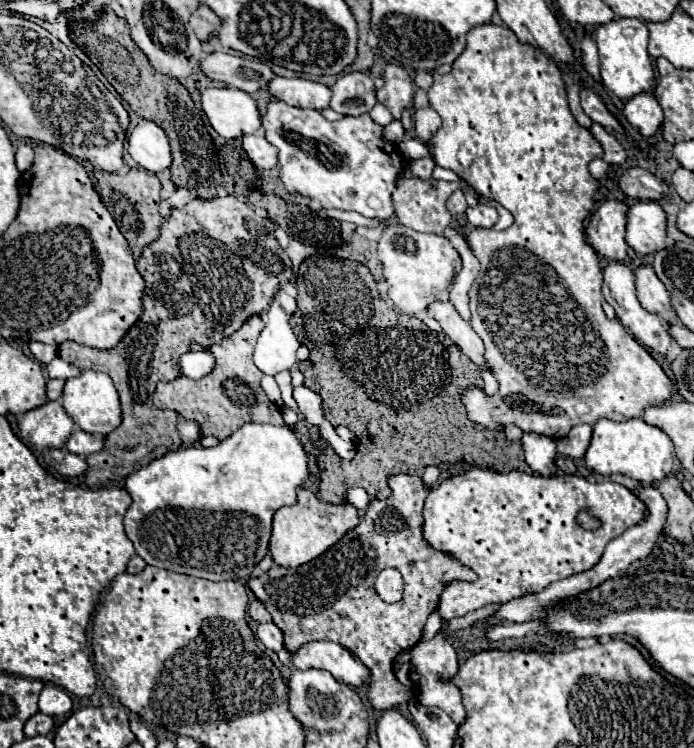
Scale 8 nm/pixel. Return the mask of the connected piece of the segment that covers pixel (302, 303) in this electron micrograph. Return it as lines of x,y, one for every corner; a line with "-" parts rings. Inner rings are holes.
316,256
316,258
306,258
300,266
298,272
298,280
296,280
296,288
298,288
298,312
290,318
290,324
294,328
296,338
306,344
310,348
310,360
312,360
312,368
308,368
304,372
304,384
312,390
318,390
318,394
324,400
324,414
328,418
328,422
332,426
348,426
354,436
356,436
356,456
354,460
342,460
338,454
334,454
332,446
328,444
328,440
324,440
318,432
316,426
310,426
310,444
316,450
316,458
318,458
318,466
320,466
320,484
318,484
318,498
326,500
326,502
334,502
340,504
342,498
346,496
348,488
354,486
362,486
370,498
388,498
390,488
388,488
388,474
396,474
396,472
406,472
406,474
416,474
422,476
424,468
434,464
438,466
440,462
462,462
462,464
470,464
470,466
478,466
478,468
486,468
486,470
496,470
496,472
510,472
510,470
522,470
522,472
532,472
530,466
524,462
524,450
522,450
522,442
520,440
508,440
502,428
484,428
482,424
474,424
468,416
466,416
466,408
462,408
462,392
466,392
466,386
478,386
482,388
482,376
480,370
476,368
476,364
472,364
462,352
460,348
444,334
444,332
434,332
430,330
426,324
422,324
418,318
400,314
398,310
386,306
380,300
380,294
376,290
376,280
370,274
370,270
366,266
362,266
360,262
354,260
342,260
342,258
332,258
332,256

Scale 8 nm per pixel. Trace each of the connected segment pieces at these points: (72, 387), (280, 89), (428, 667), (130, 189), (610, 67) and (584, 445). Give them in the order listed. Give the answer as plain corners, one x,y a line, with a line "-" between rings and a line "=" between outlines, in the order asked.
86,370
76,378
70,378
64,386
62,392
62,404
66,414
84,430
90,434
110,434
114,428
118,428
120,424
120,400
118,400
118,392
116,386
112,382
112,378
104,372
96,372
96,370
=
280,78
270,82
270,94
296,108
326,110
330,106
330,88
308,78
=
438,632
432,640
420,642
416,648
412,648
412,660
420,672
420,682
418,682
418,700
426,706
438,706
442,708
454,724
462,724
466,718
466,710
462,706
462,696
460,690
452,684
452,678
458,672
458,660
456,660
456,650
454,646
=
132,168
126,174
110,174
102,170
94,170
94,176
100,186
100,198
106,204
106,210
116,220
120,232
128,240
134,258
142,254
142,248
152,244
160,236
160,180
156,174
144,168
=
616,18
608,24
596,28
594,40
600,56
600,76
608,90
612,90
618,98
630,100
632,96
646,92
654,84
654,68
652,58
648,54
648,28
644,20
638,18
=
578,424
574,426
562,440
556,440
558,452
568,458
584,458
592,438
592,426
590,424

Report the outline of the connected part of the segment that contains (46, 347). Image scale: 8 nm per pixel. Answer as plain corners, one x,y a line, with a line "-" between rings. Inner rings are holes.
30,342
30,352
34,354
34,358
42,364
50,364
56,356
58,356
58,348
50,346
50,344
42,344
42,342

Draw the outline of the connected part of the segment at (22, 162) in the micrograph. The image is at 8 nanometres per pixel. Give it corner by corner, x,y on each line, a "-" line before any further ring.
20,144
16,150
16,166
20,172
26,172
34,162
34,148
30,144

